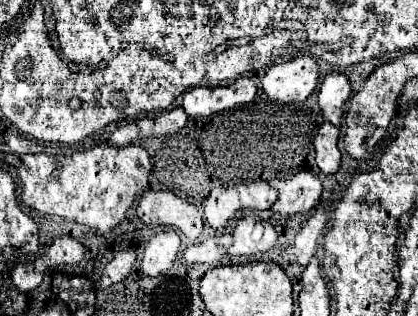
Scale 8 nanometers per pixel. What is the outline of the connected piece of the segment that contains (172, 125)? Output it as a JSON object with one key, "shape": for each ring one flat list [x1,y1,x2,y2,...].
{"shape":[[173,109,173,111,163,111,157,113,157,127,153,127,153,135,151,137,165,136,163,133,178,133,188,123,188,115,185,115,183,109]]}

